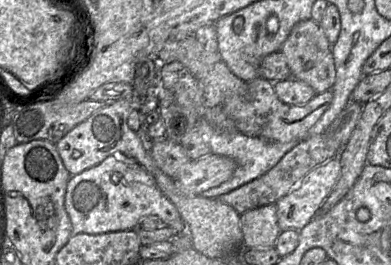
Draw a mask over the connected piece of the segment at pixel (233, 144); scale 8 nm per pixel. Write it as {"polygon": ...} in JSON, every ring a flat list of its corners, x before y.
{"polygon":[[204,118,198,120,195,130,200,133,203,140,209,145,212,154,232,158,237,163,237,168,232,177,219,186,204,191,201,195,205,198,217,198,262,176,272,169,298,143,298,141,281,143,260,137,246,136,240,132,225,131,212,126]]}

